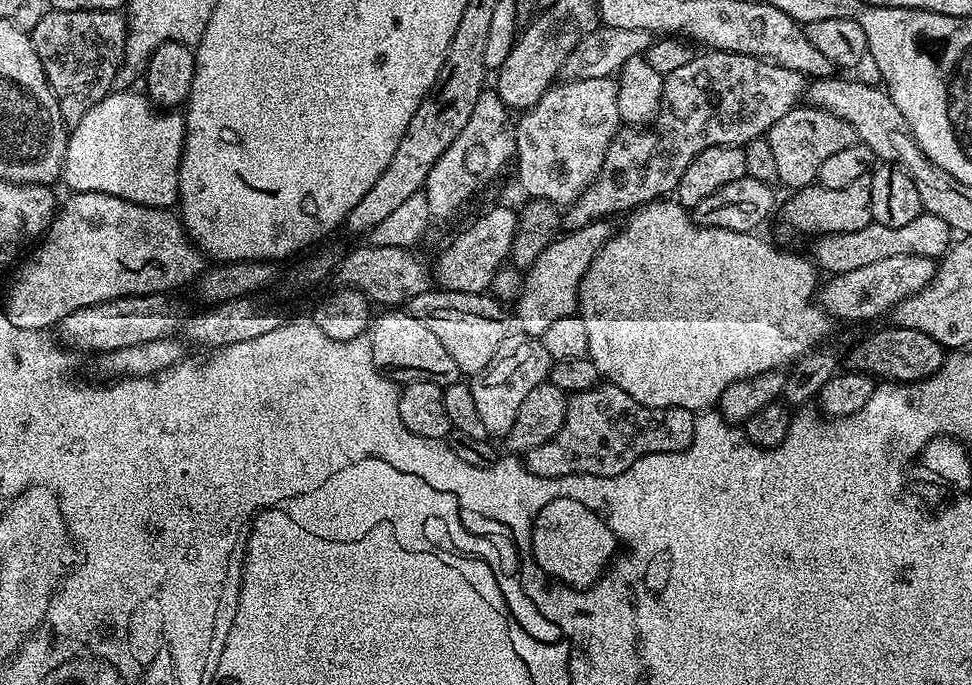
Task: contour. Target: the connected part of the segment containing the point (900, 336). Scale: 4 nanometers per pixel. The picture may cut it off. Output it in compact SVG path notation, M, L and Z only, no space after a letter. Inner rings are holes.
M887 327L870 333L861 344L853 346L852 353L848 356L849 369L866 372L884 382L913 384L916 380L925 380L927 376L934 375L944 365L946 350L941 344L934 342L930 334L922 334L922 330Z

